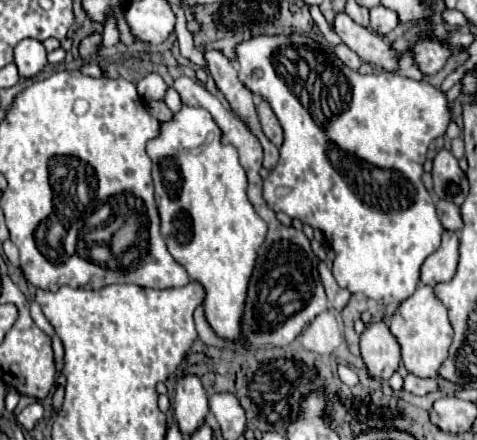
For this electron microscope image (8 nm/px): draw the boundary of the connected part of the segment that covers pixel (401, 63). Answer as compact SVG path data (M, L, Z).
M404 50L402 56L398 58L398 68L394 70L394 74L400 74L400 76L406 76L406 78L412 78L412 80L422 80L422 72L418 70L416 62L414 62L414 54L412 50Z

